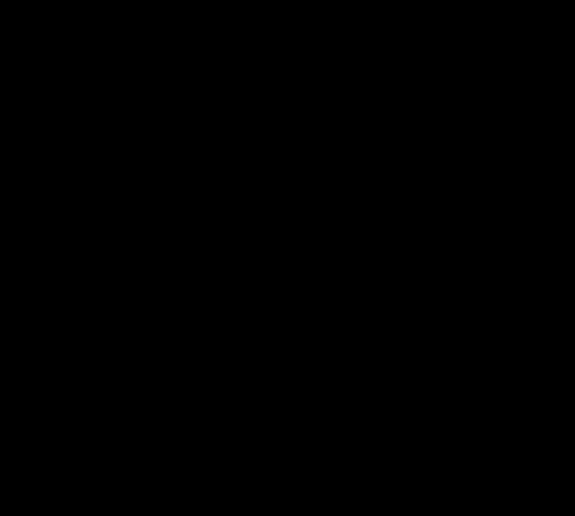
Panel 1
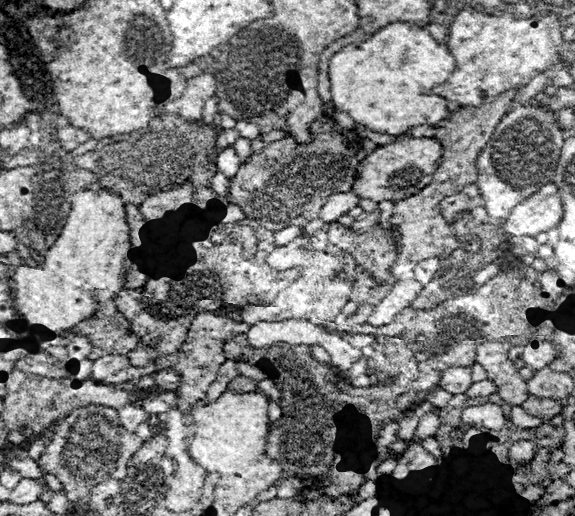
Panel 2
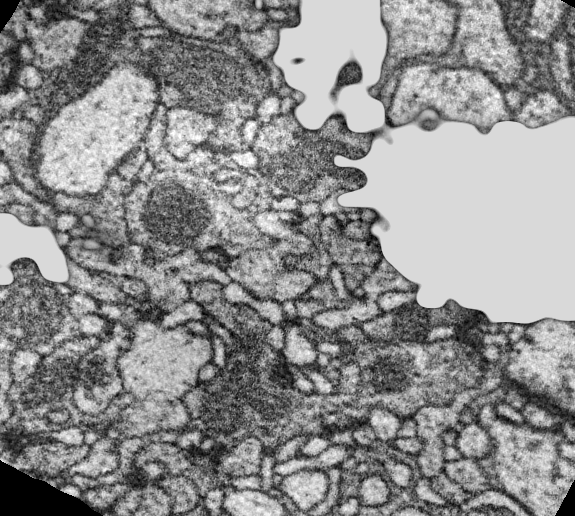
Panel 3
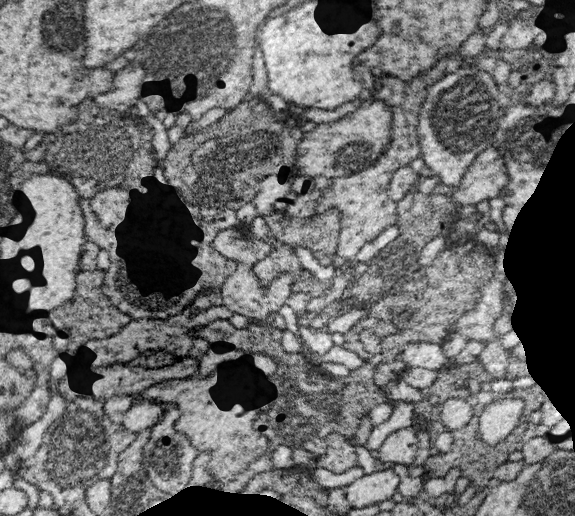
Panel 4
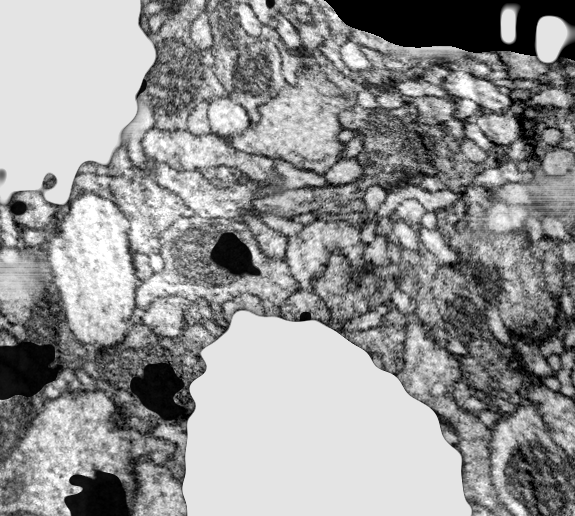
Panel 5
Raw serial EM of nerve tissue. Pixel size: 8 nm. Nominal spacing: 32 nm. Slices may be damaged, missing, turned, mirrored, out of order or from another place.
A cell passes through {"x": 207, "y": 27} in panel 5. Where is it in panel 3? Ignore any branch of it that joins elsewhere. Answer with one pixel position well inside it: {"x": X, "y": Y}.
{"x": 23, "y": 362}

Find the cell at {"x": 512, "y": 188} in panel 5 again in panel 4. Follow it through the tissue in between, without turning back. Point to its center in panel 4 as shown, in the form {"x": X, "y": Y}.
{"x": 421, "y": 379}

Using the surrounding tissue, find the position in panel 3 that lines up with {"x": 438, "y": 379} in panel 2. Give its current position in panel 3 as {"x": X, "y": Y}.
{"x": 370, "y": 416}

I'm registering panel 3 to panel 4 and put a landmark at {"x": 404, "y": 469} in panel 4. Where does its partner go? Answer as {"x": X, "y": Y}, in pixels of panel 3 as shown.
{"x": 298, "y": 508}

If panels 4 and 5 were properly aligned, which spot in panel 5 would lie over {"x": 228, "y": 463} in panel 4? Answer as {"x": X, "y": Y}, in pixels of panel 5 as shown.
{"x": 314, "y": 79}

